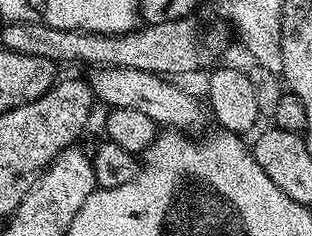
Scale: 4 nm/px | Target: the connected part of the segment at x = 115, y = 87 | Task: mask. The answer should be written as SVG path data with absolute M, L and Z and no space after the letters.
M102 67L91 72L92 76L87 76L86 82L92 88L93 96L105 103L105 108L129 107L138 109L141 113L146 113L157 125L164 129L173 131L183 131L185 133L204 133L209 130L210 115L205 104L200 103L184 87L179 87L179 82L163 75L156 75L153 71L143 71L142 69L126 69L125 67Z

